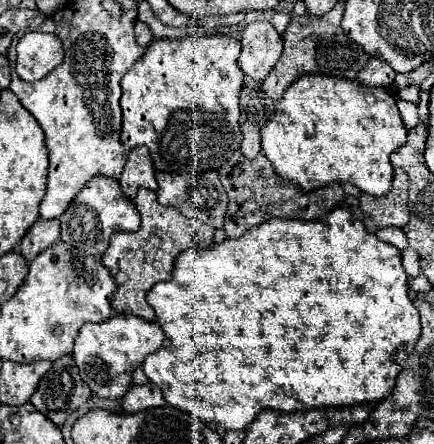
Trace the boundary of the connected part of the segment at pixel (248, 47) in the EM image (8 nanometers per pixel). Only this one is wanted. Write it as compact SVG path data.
M246 25L240 43L240 69L252 79L266 79L282 53L280 33L272 25Z

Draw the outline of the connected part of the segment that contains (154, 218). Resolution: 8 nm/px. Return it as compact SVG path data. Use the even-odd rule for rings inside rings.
M140 189L134 199L142 223L138 231L120 231L110 237L110 245L102 255L102 263L110 269L118 289L112 299L112 307L118 313L132 313L146 321L154 321L154 309L146 303L146 293L158 281L168 281L174 259L180 251L190 247L204 247L212 243L214 229L194 221L192 217L184 217L176 209L158 203L156 191Z

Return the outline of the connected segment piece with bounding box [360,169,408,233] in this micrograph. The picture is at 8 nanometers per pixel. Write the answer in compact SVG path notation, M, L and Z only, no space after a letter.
M394 169L392 189L386 197L360 197L362 221L368 231L376 233L378 229L388 225L402 227L404 223L408 223L406 181L406 173L402 169Z

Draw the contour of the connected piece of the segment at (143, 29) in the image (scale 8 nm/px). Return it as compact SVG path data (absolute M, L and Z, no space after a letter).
M136 21L136 27L134 27L134 31L136 31L136 41L142 45L142 47L146 47L154 37L152 37L152 31L150 31L150 27L146 25L146 23L142 23L142 21Z

